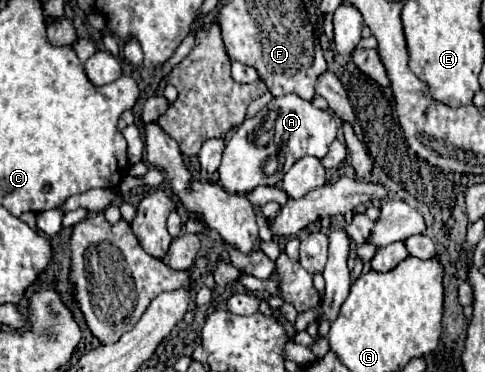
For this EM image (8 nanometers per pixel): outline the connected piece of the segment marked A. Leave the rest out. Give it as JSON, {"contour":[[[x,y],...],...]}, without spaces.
{"contour":[[[296,94],[278,96],[256,116],[246,118],[226,142],[222,164],[218,168],[220,182],[232,194],[246,194],[256,186],[276,186],[296,160],[304,156],[324,158],[336,134],[338,126],[332,114],[314,108],[308,100],[302,100]]]}

